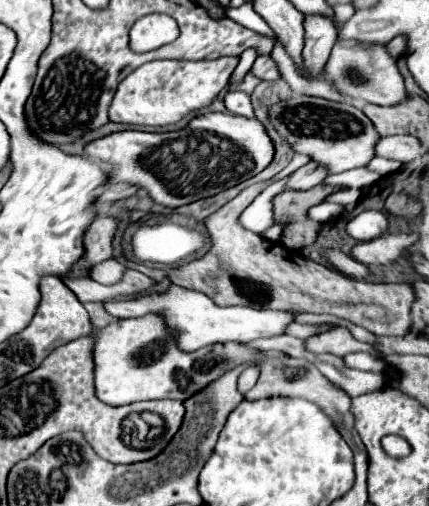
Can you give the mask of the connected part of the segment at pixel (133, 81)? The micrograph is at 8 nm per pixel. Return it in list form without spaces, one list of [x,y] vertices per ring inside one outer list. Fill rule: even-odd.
[[[238,57],[214,61],[150,61],[132,71],[116,89],[110,105],[110,121],[146,127],[164,127],[178,123],[184,115],[208,107],[228,85]]]

